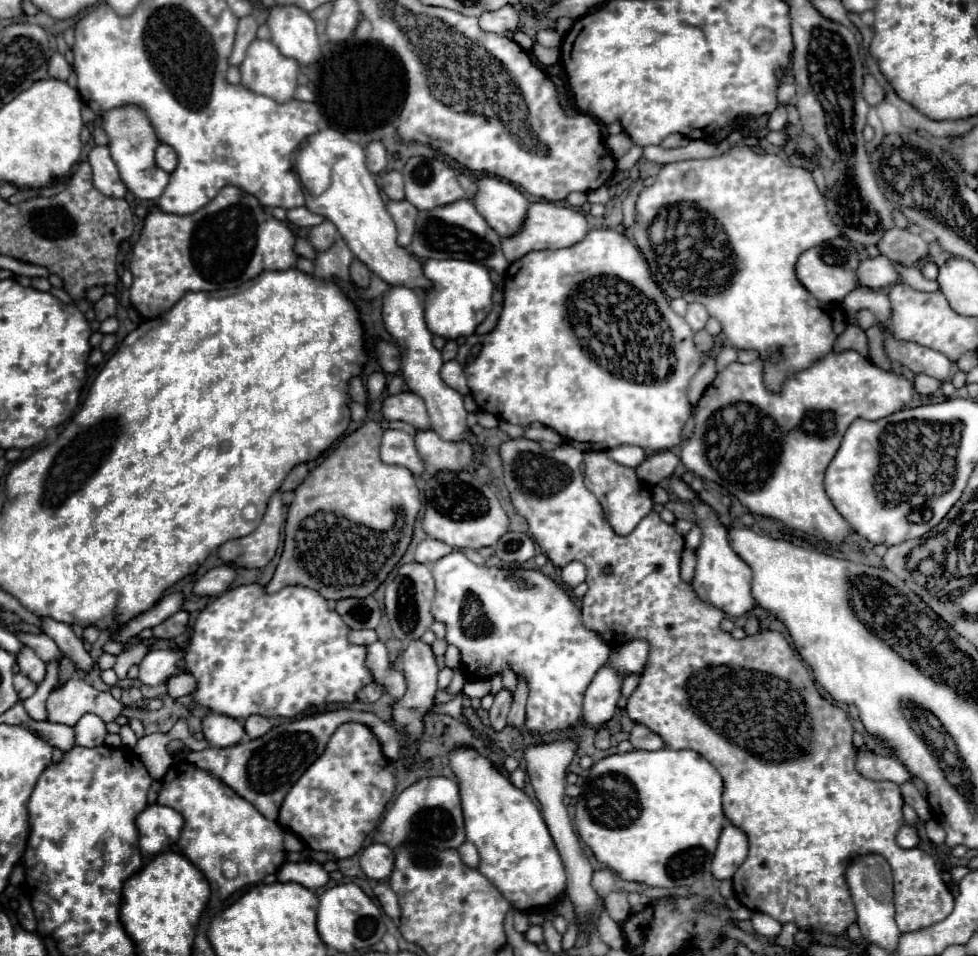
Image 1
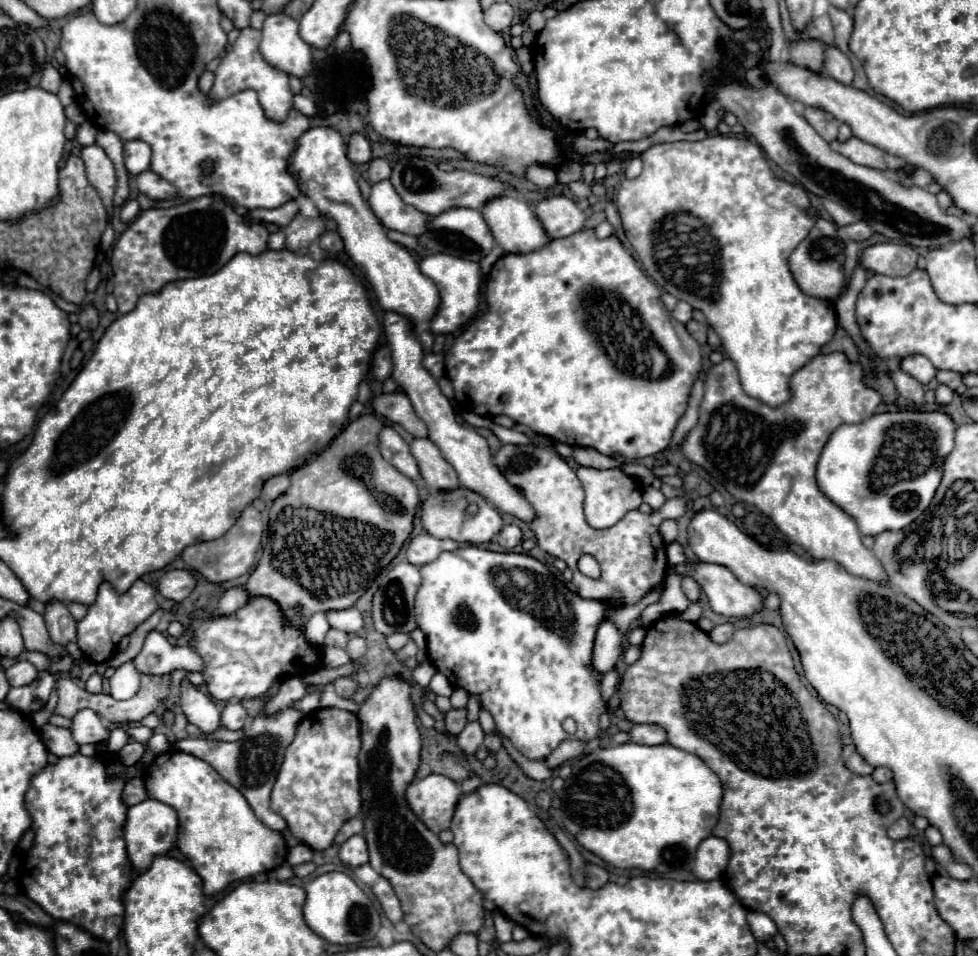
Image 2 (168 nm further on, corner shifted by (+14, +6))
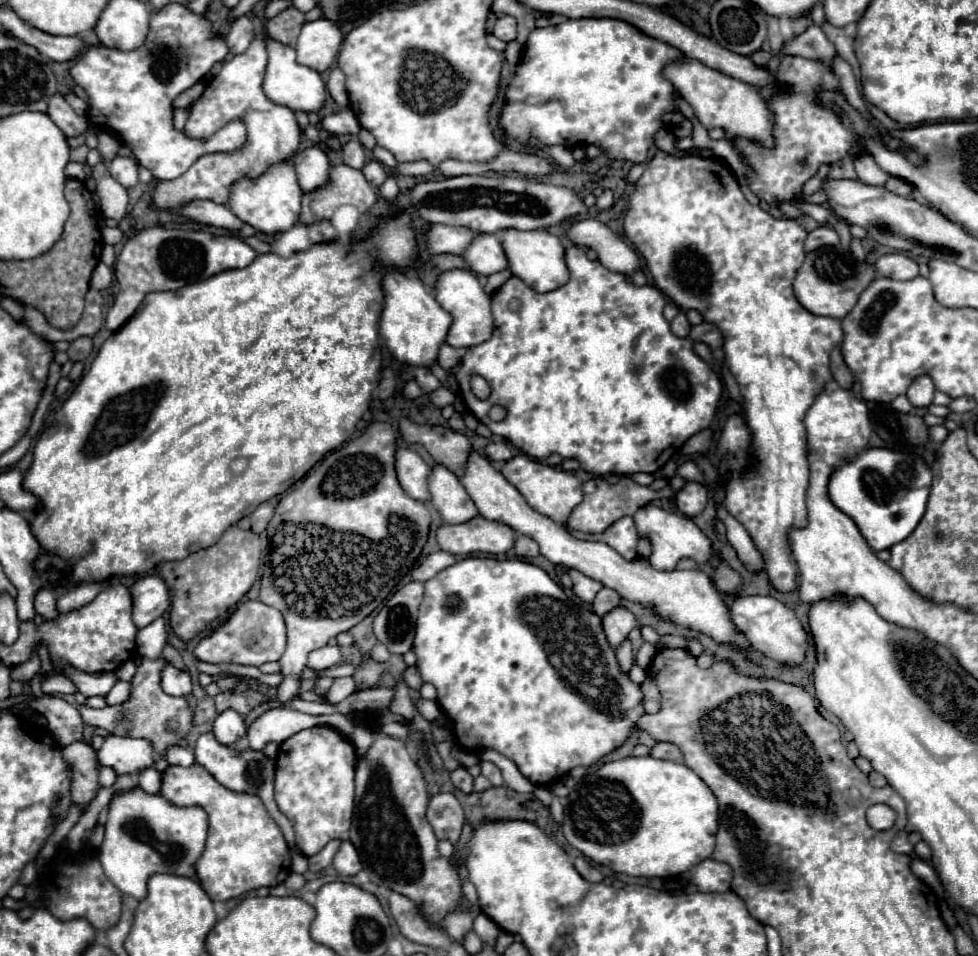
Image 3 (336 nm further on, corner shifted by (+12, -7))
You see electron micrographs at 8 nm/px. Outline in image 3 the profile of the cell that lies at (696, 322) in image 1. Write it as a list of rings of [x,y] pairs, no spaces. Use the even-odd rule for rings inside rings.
[[[680,312],[672,322],[670,322],[670,328],[672,328],[672,334],[678,336],[678,338],[686,338],[688,332],[690,332],[690,324],[686,320],[686,314]]]

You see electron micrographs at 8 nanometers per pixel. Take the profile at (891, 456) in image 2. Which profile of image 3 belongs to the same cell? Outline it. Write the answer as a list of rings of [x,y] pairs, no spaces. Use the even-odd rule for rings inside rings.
[[[866,448],[854,462],[834,470],[828,492],[834,506],[856,522],[868,546],[874,552],[880,552],[902,542],[918,526],[926,510],[930,482],[930,468],[920,458],[914,460],[910,454],[886,448]]]

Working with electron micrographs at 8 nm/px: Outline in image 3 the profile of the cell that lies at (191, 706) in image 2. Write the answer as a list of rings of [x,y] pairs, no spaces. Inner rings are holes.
[[[166,662],[164,670],[160,672],[160,686],[170,696],[188,696],[192,692],[190,674],[186,670],[174,668],[170,662]]]

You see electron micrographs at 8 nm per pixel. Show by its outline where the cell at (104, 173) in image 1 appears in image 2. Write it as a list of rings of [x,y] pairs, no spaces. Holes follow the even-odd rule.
[[[88,145],[82,147],[82,161],[86,165],[86,177],[88,183],[98,191],[100,199],[104,201],[107,211],[108,222],[113,217],[114,206],[112,197],[114,197],[114,189],[116,189],[116,173],[114,173],[114,165],[110,161],[110,157],[104,153],[102,147],[98,145]]]

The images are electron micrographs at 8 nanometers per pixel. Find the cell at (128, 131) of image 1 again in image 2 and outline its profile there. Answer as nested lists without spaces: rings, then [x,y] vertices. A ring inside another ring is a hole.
[[[144,171],[140,175],[134,177],[136,187],[140,193],[148,195],[150,199],[160,199],[160,197],[172,197],[174,189],[172,185],[168,185],[168,181],[164,181],[162,177],[158,177],[154,171]]]

